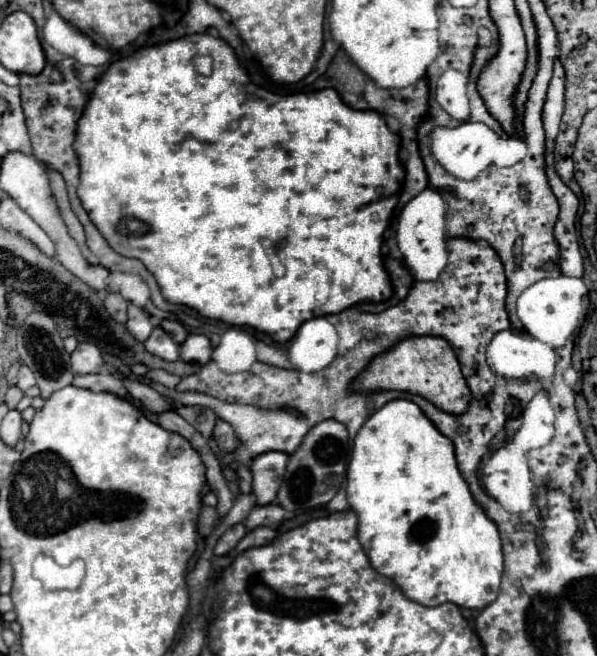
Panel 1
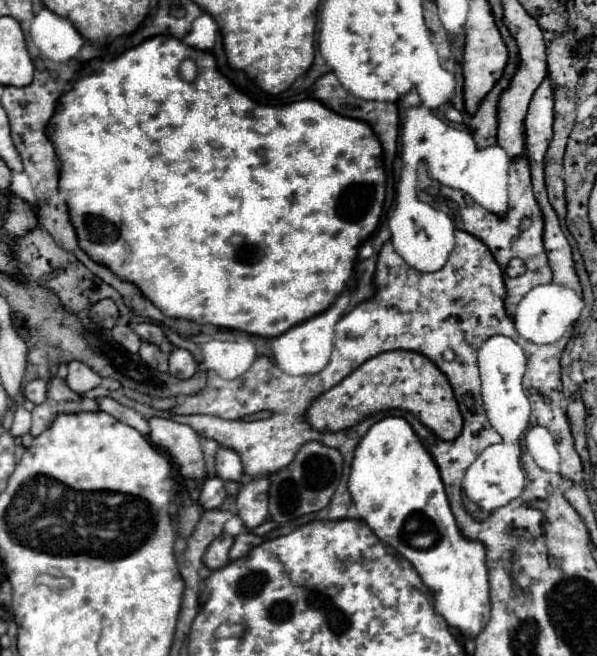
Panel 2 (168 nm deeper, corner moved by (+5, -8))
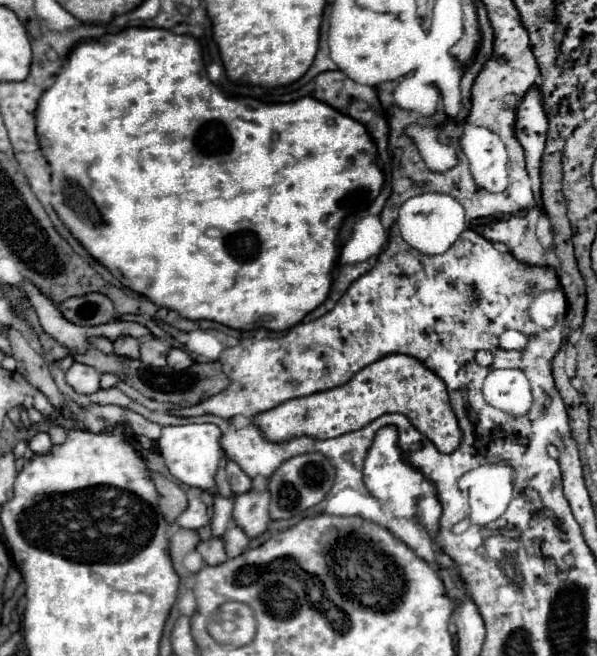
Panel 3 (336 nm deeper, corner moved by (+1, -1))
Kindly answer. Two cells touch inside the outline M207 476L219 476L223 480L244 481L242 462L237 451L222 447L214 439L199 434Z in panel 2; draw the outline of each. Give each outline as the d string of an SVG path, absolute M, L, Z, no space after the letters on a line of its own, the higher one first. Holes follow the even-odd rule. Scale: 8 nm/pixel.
M199 434L199 443L202 447L202 453L204 455L206 474L209 478L214 477L214 475L216 475L215 455L217 448L220 445L219 443L216 443L214 439L210 439L207 436L201 434Z
M219 446L215 455L216 475L223 480L244 481L242 462L237 451Z

